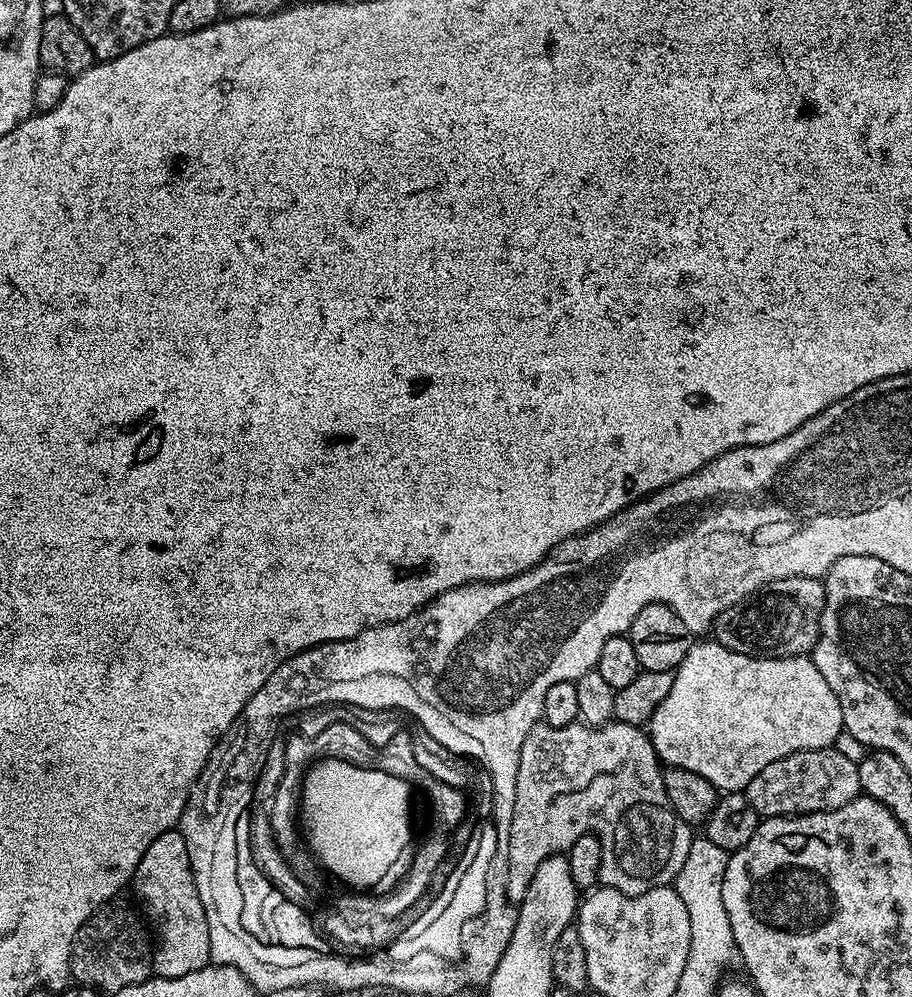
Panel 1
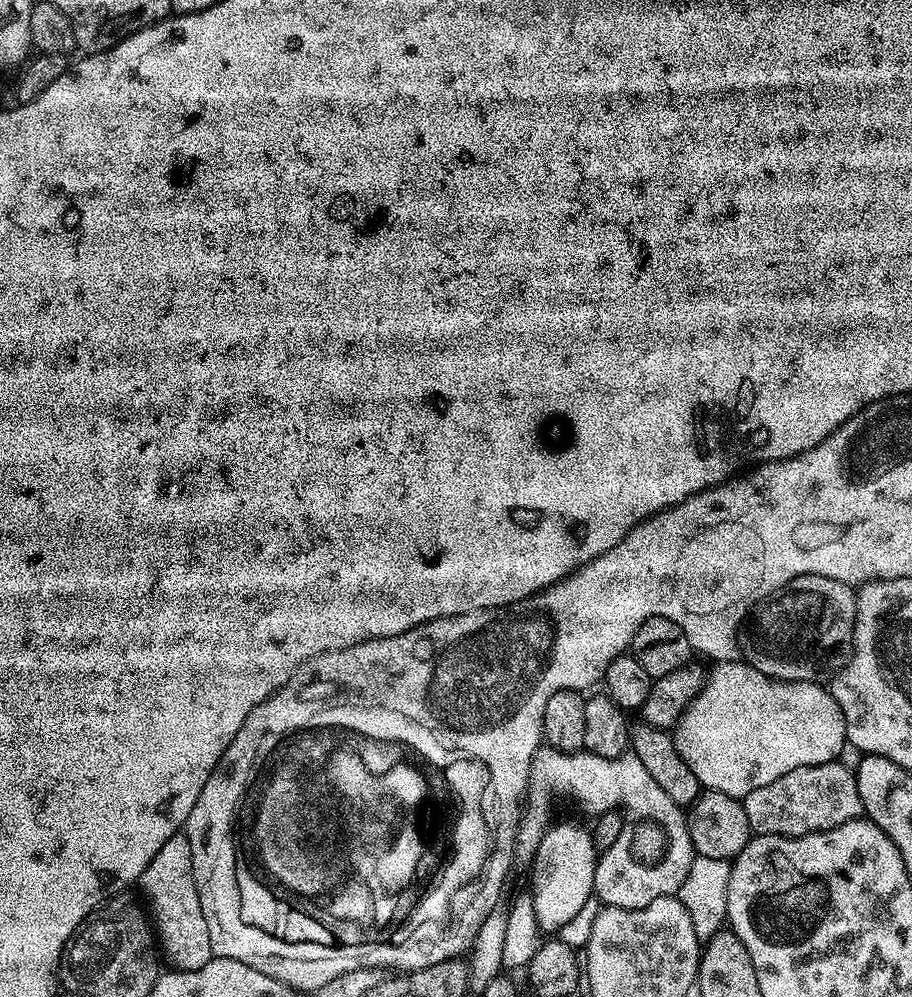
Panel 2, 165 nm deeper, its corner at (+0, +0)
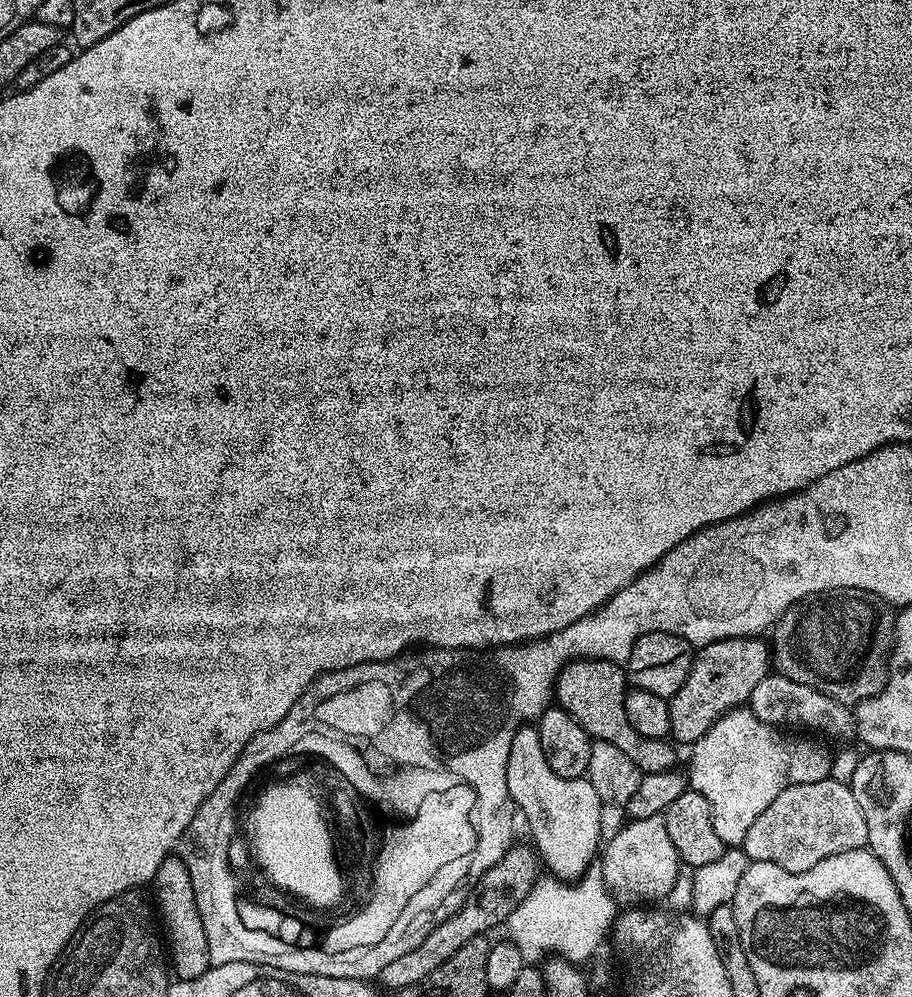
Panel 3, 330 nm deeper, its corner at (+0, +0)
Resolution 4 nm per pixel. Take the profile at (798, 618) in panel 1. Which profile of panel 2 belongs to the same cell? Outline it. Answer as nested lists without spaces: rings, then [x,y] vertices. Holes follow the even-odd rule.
[[[806,574],[794,578],[786,587],[768,599],[761,600],[752,609],[740,633],[740,651],[743,659],[754,670],[766,674],[770,680],[785,682],[805,680],[811,684],[827,681],[846,663],[845,657],[832,656],[832,651],[839,646],[843,636],[845,641],[851,642],[856,634],[857,597],[858,592],[853,585],[843,584],[834,578],[818,574]]]

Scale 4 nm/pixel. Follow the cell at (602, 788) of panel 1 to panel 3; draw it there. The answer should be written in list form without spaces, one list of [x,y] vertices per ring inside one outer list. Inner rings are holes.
[[[663,815],[633,820],[625,825],[602,852],[602,875],[609,892],[624,906],[644,906],[640,904],[647,900],[664,900],[667,896],[669,899],[680,877],[682,861],[670,840]]]

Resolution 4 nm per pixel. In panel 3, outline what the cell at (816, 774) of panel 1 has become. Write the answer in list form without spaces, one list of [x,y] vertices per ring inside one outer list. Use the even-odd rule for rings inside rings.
[[[831,778],[805,784],[789,784],[754,818],[742,845],[749,861],[774,862],[782,870],[805,872],[839,852],[863,848],[868,843],[866,818],[849,785]]]

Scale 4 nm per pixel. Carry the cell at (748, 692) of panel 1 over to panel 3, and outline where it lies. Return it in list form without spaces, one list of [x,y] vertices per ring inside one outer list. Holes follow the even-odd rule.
[[[747,706],[731,709],[719,716],[702,734],[702,738],[691,745],[692,761],[686,767],[686,775],[691,791],[702,794],[706,802],[710,802],[710,810],[714,818],[714,830],[718,830],[718,836],[722,838],[726,846],[743,845],[746,838],[746,830],[754,826],[754,818],[782,794],[782,790],[789,784],[805,784],[806,782],[818,782],[826,780],[832,774],[831,751],[827,752],[820,744],[807,740],[807,735],[792,734],[784,740],[779,727],[762,722]]]

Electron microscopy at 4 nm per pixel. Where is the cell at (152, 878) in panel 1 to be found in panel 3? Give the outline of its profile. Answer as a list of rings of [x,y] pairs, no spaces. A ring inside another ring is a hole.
[[[179,855],[167,856],[162,866],[158,866],[156,876],[150,884],[151,887],[156,887],[154,908],[158,913],[163,935],[166,937],[166,952],[170,957],[171,971],[181,980],[194,978],[201,969],[205,968],[210,955],[209,947],[205,945],[205,927],[202,926],[202,917],[196,914],[195,905],[192,903],[194,886],[190,878],[190,870],[186,870],[184,861]]]

